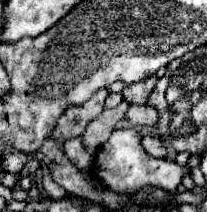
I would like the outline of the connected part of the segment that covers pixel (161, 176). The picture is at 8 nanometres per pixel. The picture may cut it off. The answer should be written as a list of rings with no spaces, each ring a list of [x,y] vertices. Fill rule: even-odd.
[[[133,128],[113,130],[111,138],[99,148],[95,162],[93,162],[93,168],[95,168],[95,178],[99,182],[103,182],[109,190],[119,192],[119,194],[133,192],[133,190],[139,190],[143,186],[161,186],[169,192],[175,192],[177,186],[181,184],[183,176],[191,174],[189,166],[179,166],[175,160],[169,160],[169,158],[157,160],[157,158],[147,156],[147,152],[141,146],[141,134]]]

